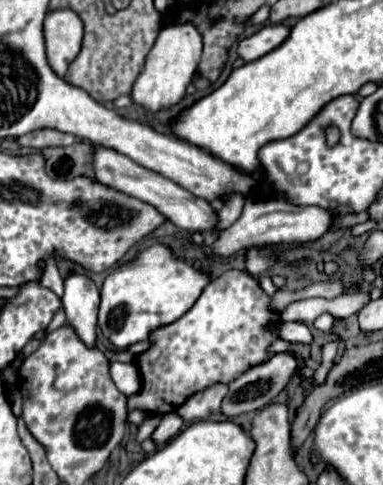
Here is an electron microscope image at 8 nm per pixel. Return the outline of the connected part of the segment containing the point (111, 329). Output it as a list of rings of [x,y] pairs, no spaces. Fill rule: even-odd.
[[[159,243],[151,245],[137,257],[137,261],[121,265],[107,275],[101,289],[99,329],[117,351],[125,351],[133,343],[147,341],[153,329],[169,325],[185,315],[207,283],[209,275],[199,273],[193,265],[177,259],[171,249]]]

